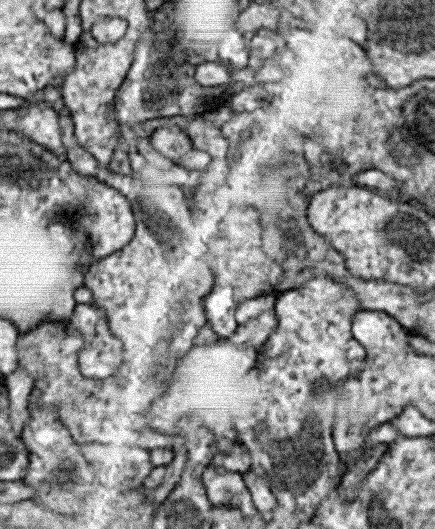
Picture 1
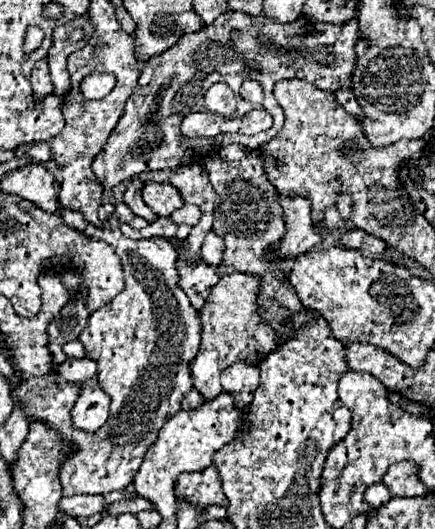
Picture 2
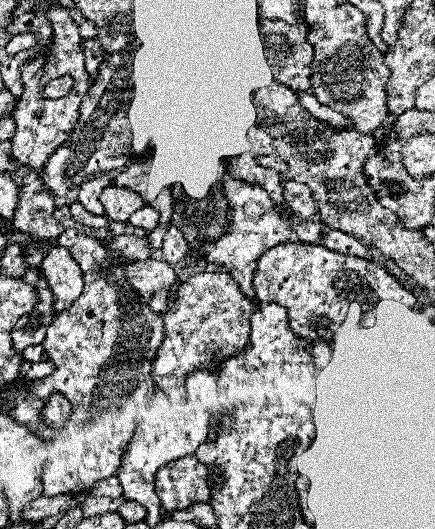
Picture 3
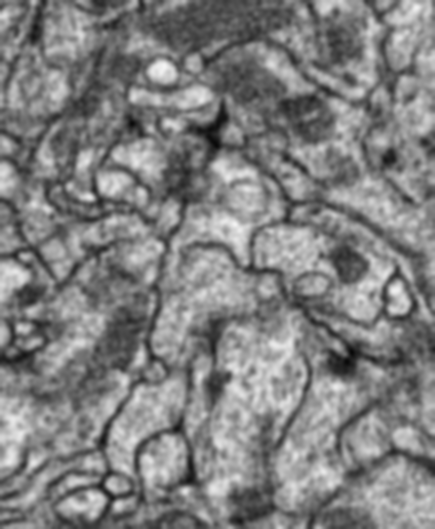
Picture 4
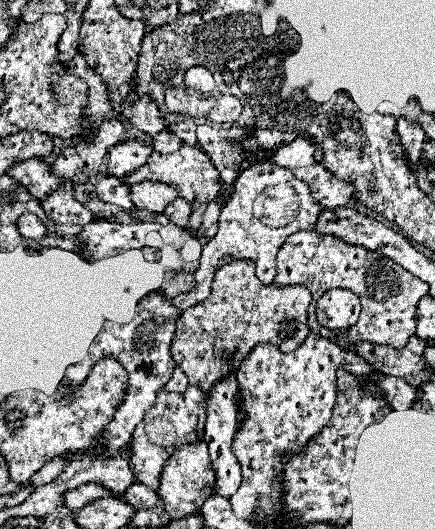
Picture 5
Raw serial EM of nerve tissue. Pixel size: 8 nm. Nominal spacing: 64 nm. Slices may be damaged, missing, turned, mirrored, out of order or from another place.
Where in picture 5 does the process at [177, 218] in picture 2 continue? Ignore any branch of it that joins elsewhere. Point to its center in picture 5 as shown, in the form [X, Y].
[179, 211]

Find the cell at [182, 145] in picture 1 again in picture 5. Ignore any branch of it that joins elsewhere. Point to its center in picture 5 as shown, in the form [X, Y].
[151, 197]

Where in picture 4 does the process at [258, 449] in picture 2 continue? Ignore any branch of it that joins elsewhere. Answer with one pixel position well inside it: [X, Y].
[261, 373]

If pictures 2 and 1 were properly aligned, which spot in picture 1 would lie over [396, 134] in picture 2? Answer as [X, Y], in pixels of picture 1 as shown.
[414, 73]

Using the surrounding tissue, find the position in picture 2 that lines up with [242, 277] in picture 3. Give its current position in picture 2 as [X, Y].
[284, 281]

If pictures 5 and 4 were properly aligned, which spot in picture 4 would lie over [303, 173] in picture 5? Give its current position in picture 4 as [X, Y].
[273, 169]

